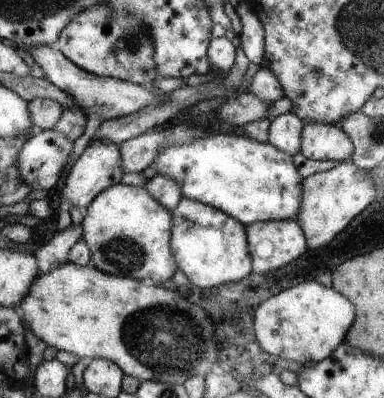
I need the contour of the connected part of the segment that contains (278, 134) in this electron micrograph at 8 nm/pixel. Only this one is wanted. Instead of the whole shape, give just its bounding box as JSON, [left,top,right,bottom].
[266,111,304,156]

